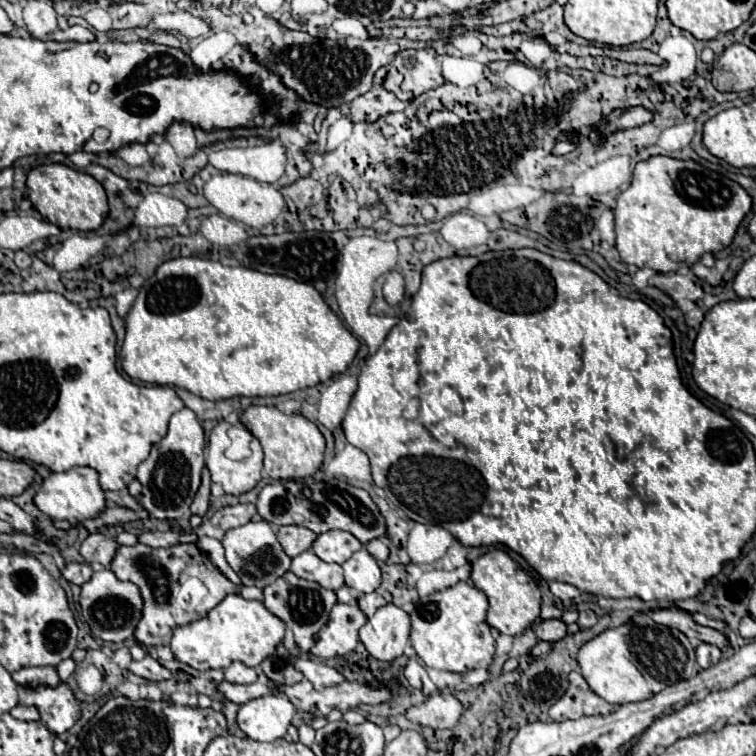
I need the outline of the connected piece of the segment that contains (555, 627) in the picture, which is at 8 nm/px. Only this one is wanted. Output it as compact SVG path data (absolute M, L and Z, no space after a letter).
M545 619L545 621L539 621L537 625L533 625L533 631L537 633L537 637L541 641L555 643L567 635L567 625L561 619Z

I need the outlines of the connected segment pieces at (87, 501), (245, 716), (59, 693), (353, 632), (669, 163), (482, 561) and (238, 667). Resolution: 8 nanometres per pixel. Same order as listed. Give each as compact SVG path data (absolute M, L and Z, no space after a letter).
M71 467L69 471L51 473L43 479L43 485L37 489L33 503L39 511L49 515L51 519L67 519L73 523L81 523L83 519L97 517L105 509L105 495L97 481L97 471L91 467Z
M283 695L257 697L241 705L237 723L241 731L255 741L275 741L285 737L293 715L297 713L295 705Z
M65 681L57 687L37 685L33 691L19 691L19 703L37 707L45 727L57 735L69 731L81 719L81 703Z
M337 603L331 611L327 625L319 631L319 641L311 649L313 655L329 659L351 653L359 643L359 629L365 625L367 615L359 605Z
M649 157L635 165L633 181L617 197L614 209L615 233L617 233L617 251L621 261L635 267L649 267L661 273L677 271L681 267L695 265L703 253L717 253L725 249L741 223L741 219L751 209L749 193L735 181L701 167L695 161L679 161L673 157Z
M493 549L485 555L481 555L473 563L471 579L477 589L481 589L489 599L489 611L487 611L487 623L495 627L499 633L505 635L521 635L525 633L533 621L541 613L541 591L535 583L535 579L525 573L505 551Z
M235 661L225 669L225 679L229 683L253 683L253 681L257 681L257 671Z

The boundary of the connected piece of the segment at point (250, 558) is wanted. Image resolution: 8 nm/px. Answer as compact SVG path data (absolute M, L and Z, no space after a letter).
M259 521L259 523L247 523L241 527L235 527L231 531L227 531L227 535L221 539L223 547L225 547L225 559L231 565L231 569L241 577L241 581L245 585L255 585L265 589L267 585L271 585L271 581L283 577L289 567L291 567L291 557L283 551L283 547L279 545L277 533L271 529L271 525L267 521Z

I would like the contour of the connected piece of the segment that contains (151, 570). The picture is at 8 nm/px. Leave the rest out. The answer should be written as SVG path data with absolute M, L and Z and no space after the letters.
M137 543L133 547L119 547L115 559L111 561L111 571L121 581L133 581L141 589L145 607L135 637L145 647L169 645L176 623L185 625L197 621L205 617L217 603L221 603L225 595L239 593L239 587L233 585L211 563L211 559L191 543L165 549L153 549L143 543Z

